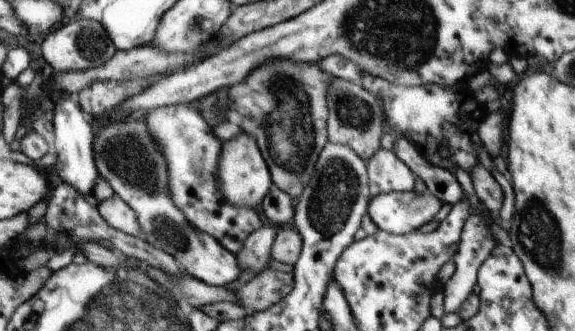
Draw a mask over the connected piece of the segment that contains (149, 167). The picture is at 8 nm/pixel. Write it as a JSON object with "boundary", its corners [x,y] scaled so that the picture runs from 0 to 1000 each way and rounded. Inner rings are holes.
{"boundary":[[[252,360],[210,366],[210,372],[186,369],[186,378],[170,390],[169,405],[163,408],[160,450],[172,529],[190,547],[200,589],[216,601],[237,644],[247,716],[259,740],[299,770],[325,831],[355,849],[360,861],[391,867],[403,858],[417,834],[421,813],[410,770],[393,755],[384,731],[369,710],[339,692],[323,665],[315,628],[303,616],[294,571],[296,553],[290,553],[290,492],[287,492],[285,462],[277,438],[263,420],[256,378],[252,378]]]}

